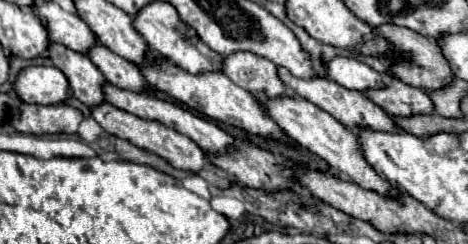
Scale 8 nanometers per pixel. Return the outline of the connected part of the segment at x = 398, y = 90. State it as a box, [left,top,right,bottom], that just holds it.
[363,77,433,117]

